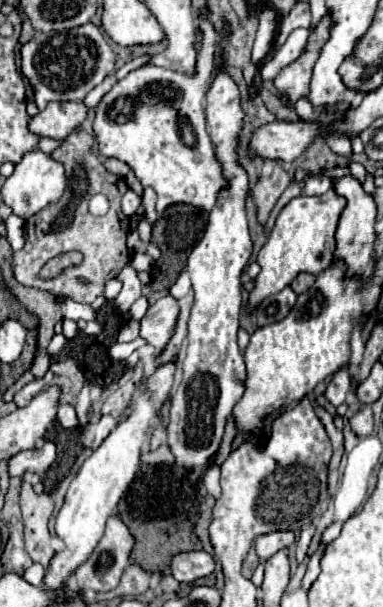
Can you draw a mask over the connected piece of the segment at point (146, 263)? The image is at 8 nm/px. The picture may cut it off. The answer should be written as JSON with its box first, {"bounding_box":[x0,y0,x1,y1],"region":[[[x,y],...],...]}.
{"bounding_box":[130,253,154,271],"region":[[[136,253],[130,261],[138,271],[152,271],[152,265],[154,265],[154,259],[146,253]]]}

